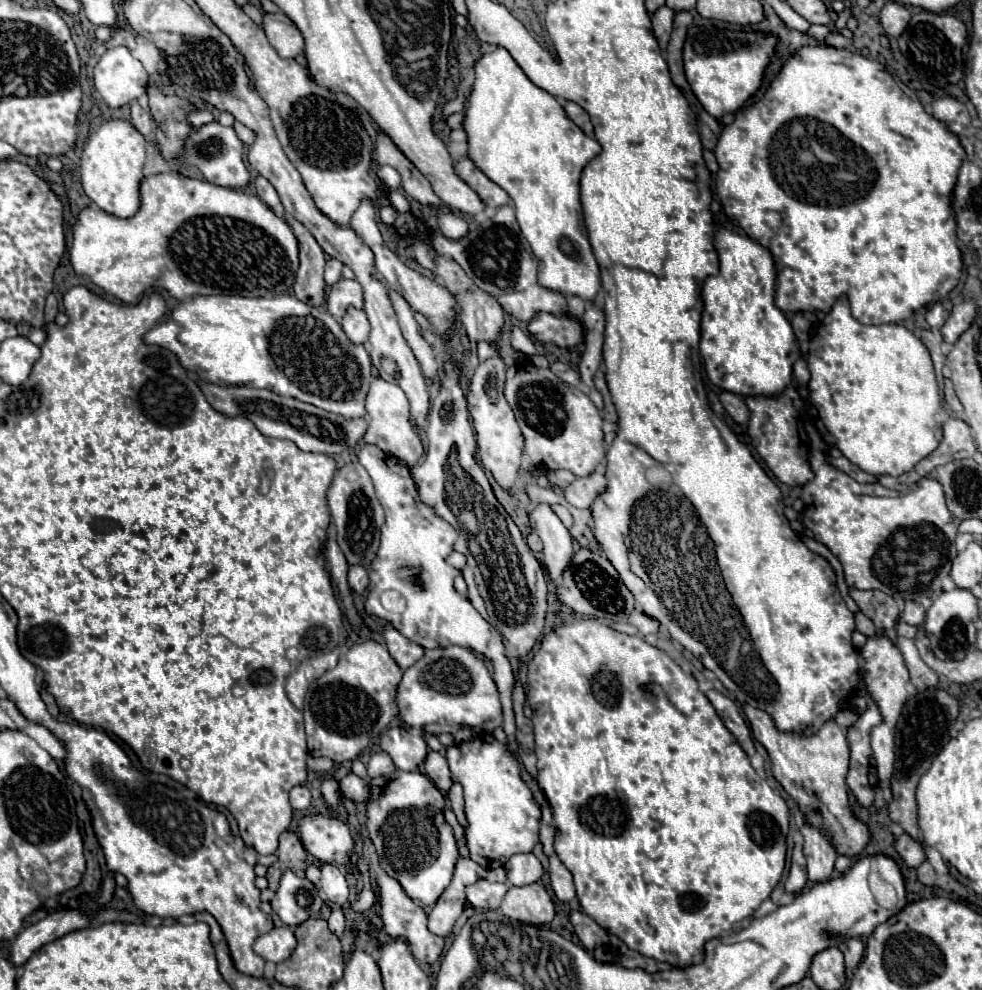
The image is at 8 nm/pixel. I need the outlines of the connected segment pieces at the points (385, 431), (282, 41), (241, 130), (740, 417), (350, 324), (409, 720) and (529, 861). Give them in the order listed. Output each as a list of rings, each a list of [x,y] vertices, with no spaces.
[[[381,377],[373,379],[369,395],[367,395],[367,415],[369,415],[369,429],[363,437],[365,443],[373,443],[377,447],[381,447],[385,453],[403,459],[409,467],[415,467],[423,455],[423,445],[421,445],[421,437],[417,433],[417,427],[413,423],[409,423],[409,401],[405,397],[405,393],[397,387],[391,385],[387,381],[383,381]]]
[[[265,13],[263,29],[271,47],[281,57],[297,57],[305,49],[305,41],[297,25],[285,13]]]
[[[235,121],[235,125],[233,125],[233,129],[235,129],[235,133],[237,133],[237,137],[245,143],[245,145],[251,145],[253,141],[255,141],[255,133],[251,131],[251,129],[247,129],[243,123],[239,123],[239,121]]]
[[[725,391],[725,393],[719,395],[719,399],[721,399],[725,411],[733,417],[733,421],[737,421],[737,423],[747,423],[749,421],[749,409],[747,409],[743,397]]]
[[[349,307],[341,319],[341,325],[353,343],[365,343],[369,339],[369,319],[363,309]]]
[[[457,645],[427,649],[415,665],[407,667],[395,691],[395,703],[399,709],[399,719],[405,727],[423,729],[433,735],[453,733],[463,725],[475,731],[491,733],[503,723],[499,691],[489,669],[473,651]]]
[[[525,853],[525,855],[513,855],[507,863],[507,879],[511,885],[515,887],[525,887],[531,885],[535,881],[541,879],[543,875],[543,865],[541,861],[533,855],[533,853]]]

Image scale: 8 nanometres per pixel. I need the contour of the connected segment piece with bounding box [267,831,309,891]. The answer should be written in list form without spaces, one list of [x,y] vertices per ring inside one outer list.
[[[293,831],[281,833],[279,849],[277,849],[277,861],[267,871],[269,889],[277,891],[279,879],[281,879],[285,869],[295,871],[295,875],[305,875],[305,871],[307,871],[307,857],[309,855],[307,855],[301,839]]]

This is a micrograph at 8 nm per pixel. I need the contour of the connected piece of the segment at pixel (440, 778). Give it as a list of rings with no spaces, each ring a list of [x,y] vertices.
[[[429,751],[427,759],[425,759],[425,773],[435,783],[435,787],[439,787],[441,793],[447,793],[451,789],[451,785],[453,785],[451,771],[449,771],[447,759],[441,753]]]

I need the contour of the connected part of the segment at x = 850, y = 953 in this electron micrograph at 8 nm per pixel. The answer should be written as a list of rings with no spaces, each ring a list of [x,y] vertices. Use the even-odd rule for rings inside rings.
[[[851,939],[847,943],[847,949],[845,949],[845,967],[847,969],[855,969],[863,957],[863,951],[865,951],[865,945],[861,939]]]

